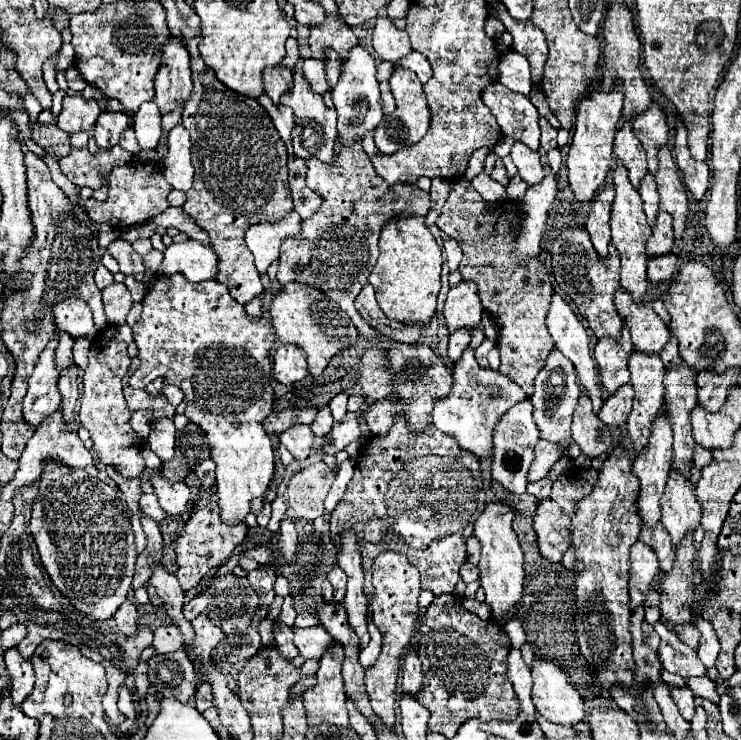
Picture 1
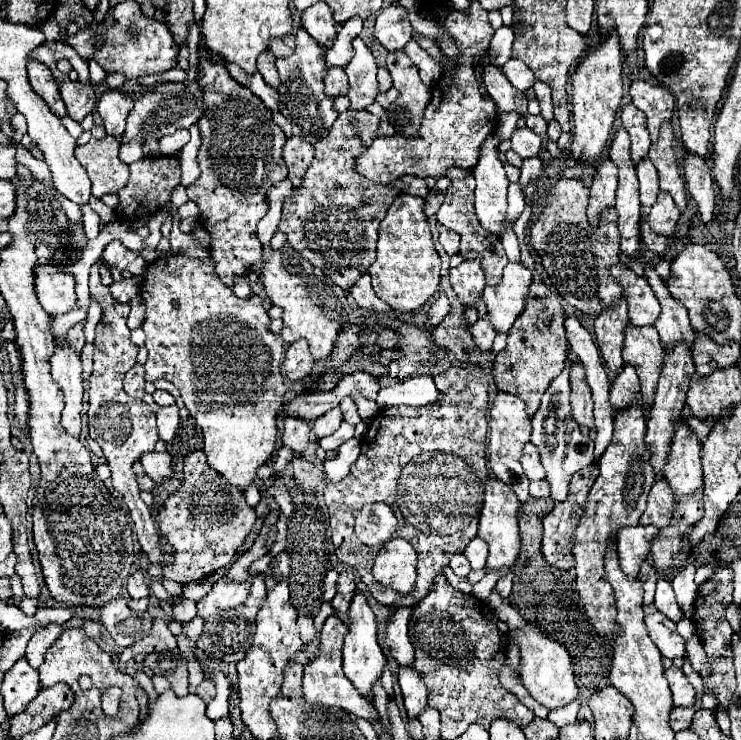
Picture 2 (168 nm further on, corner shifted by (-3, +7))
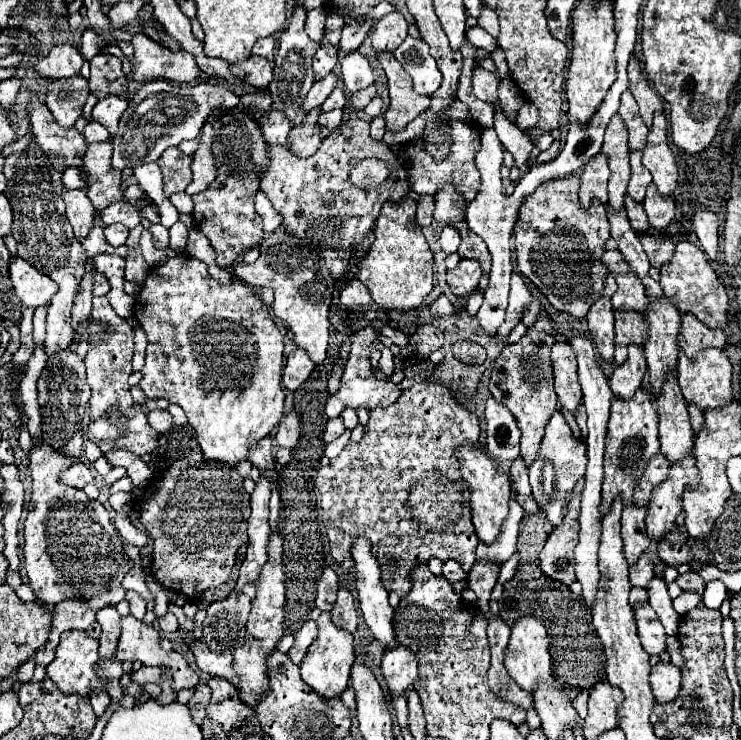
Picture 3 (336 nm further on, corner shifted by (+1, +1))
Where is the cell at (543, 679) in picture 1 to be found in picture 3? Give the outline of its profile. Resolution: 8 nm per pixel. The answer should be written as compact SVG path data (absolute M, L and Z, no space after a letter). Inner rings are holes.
M524 615L520 619L516 619L516 623L512 625L512 633L510 633L510 643L506 647L504 653L504 665L510 671L510 675L514 677L514 681L518 685L522 685L522 689L530 691L534 689L534 681L540 679L554 679L552 677L552 655L550 655L550 637L548 631L544 627L544 623L538 617L532 615Z

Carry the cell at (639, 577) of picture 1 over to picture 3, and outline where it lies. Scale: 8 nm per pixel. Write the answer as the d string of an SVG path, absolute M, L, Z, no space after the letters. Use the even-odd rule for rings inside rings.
M634 503L624 507L624 513L622 513L622 539L624 539L624 553L626 553L626 559L628 559L630 565L634 565L634 561L638 561L638 557L652 543L652 539L646 533L644 517L646 517L646 509L642 509Z

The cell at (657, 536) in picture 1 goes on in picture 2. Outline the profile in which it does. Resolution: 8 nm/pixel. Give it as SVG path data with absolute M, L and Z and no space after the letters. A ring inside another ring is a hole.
M656 479L648 495L648 507L640 517L640 525L654 525L656 529L666 529L672 519L672 507L674 499L670 499L670 487L666 487L666 479Z

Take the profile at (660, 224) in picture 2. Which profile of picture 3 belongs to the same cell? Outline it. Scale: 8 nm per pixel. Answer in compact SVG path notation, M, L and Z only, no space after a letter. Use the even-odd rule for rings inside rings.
M654 183L648 185L646 199L642 201L642 205L646 209L650 227L658 231L668 227L668 223L674 219L674 199L670 195L662 195Z

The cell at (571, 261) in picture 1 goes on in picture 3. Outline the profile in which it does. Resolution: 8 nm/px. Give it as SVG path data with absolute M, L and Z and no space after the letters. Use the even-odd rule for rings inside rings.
M576 175L550 179L524 201L514 225L514 249L520 275L536 285L554 309L572 317L586 317L608 277L602 255L610 227L606 207L598 199L588 209L580 207L578 181Z

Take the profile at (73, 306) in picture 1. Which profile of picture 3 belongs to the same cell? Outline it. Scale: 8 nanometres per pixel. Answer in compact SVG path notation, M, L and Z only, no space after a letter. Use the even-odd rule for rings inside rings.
M14 255L10 259L10 279L14 285L14 291L22 299L24 307L40 307L50 303L50 297L54 295L54 281L40 273L36 267L32 267L22 257Z

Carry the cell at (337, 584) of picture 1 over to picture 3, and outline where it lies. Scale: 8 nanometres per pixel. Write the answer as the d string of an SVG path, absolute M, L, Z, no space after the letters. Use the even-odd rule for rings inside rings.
M348 589L338 591L338 599L336 599L336 605L332 609L332 619L334 619L334 625L338 625L340 629L344 629L348 633L356 631L358 615L356 615L352 593Z

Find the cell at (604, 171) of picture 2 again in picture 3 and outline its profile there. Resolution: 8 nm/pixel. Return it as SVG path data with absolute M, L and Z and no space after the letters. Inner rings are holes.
M598 153L584 165L582 175L580 175L580 191L578 191L580 205L584 209L590 207L592 199L600 199L602 203L608 201L608 195L606 195L608 177L610 177L610 169L606 165L604 153Z

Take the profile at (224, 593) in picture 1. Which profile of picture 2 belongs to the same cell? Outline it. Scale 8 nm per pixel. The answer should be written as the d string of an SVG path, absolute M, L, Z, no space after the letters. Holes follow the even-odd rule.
M182 599L172 611L172 619L176 621L190 621L194 617L196 617L196 603L190 599Z

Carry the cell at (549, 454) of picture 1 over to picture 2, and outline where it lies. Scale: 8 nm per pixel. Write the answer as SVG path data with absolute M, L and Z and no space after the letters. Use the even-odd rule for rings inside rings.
M526 443L524 455L522 455L522 467L524 467L524 473L530 481L538 481L538 479L546 477L546 471L540 461L540 451L534 443Z

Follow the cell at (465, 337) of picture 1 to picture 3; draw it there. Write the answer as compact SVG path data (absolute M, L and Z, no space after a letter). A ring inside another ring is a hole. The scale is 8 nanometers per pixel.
M478 287L476 291L470 293L470 297L468 297L468 305L466 305L466 311L468 311L470 315L476 315L478 309L480 309L480 305L482 305L482 301L484 301L484 293L482 293L480 287Z

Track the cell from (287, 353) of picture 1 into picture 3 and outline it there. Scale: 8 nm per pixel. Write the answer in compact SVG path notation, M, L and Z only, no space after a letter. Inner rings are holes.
M292 349L286 357L286 367L284 367L284 385L290 391L300 389L300 385L310 377L314 371L314 361L308 357L304 349Z

